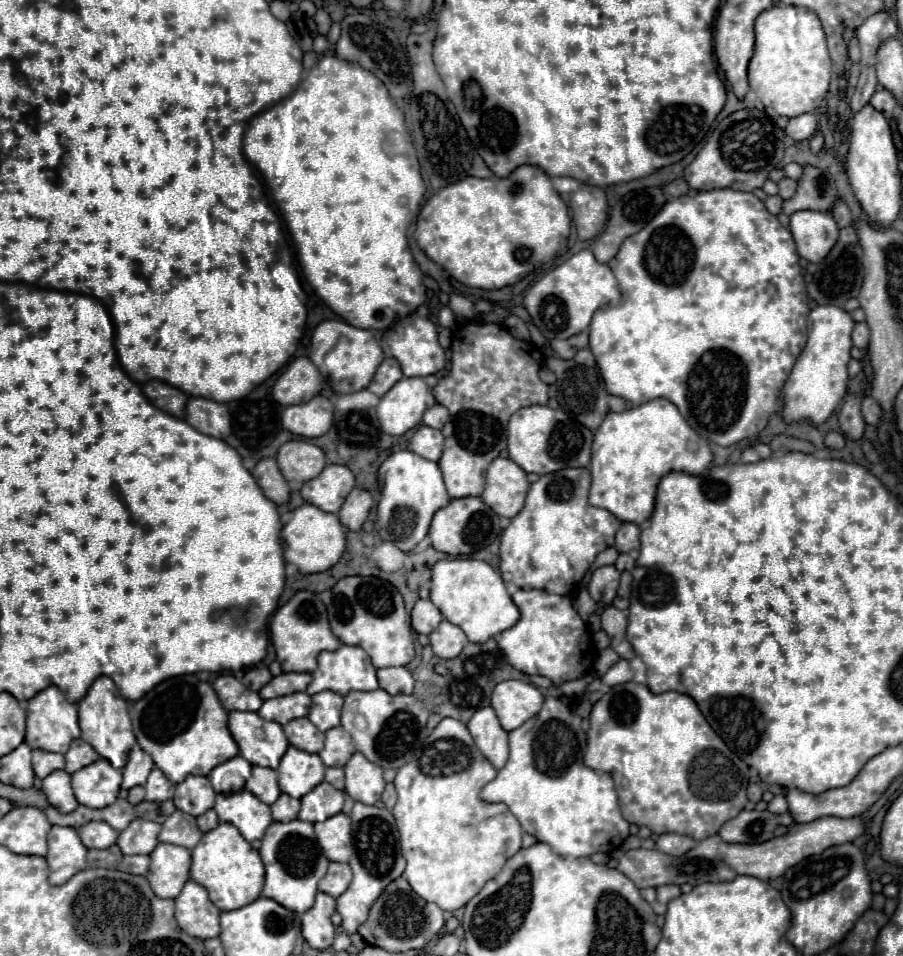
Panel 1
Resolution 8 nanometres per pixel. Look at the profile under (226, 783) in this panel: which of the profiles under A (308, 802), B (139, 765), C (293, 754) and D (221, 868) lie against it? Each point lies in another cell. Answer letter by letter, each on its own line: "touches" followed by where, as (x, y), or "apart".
A: apart
B: apart
C: apart
D: apart

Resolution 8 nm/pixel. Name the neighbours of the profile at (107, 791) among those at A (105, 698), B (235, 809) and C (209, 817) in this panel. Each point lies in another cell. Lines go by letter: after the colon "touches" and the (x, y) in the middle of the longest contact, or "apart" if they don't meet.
A: touches (110, 763)
B: apart
C: apart

